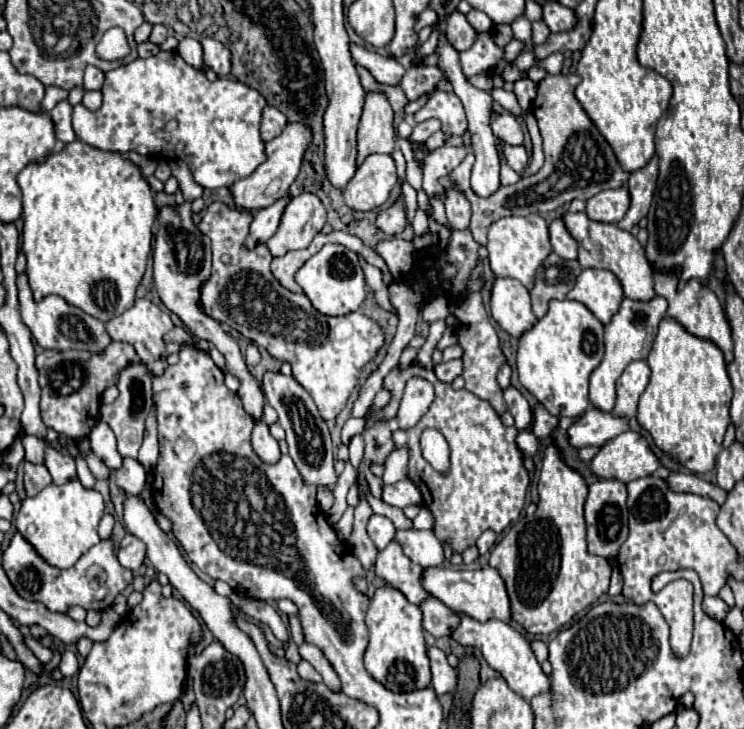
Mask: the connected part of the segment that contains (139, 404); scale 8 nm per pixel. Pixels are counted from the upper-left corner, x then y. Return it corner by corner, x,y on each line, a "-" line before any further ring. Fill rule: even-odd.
130,365
120,373
118,399
112,405
100,407
100,419
110,425
118,439
118,451
122,457
136,457
144,439
144,421
152,409
152,379
146,375
146,365

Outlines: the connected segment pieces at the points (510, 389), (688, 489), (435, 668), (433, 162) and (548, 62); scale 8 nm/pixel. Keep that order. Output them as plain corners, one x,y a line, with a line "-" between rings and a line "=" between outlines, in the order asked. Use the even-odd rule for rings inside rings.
508,385
504,389
504,401
506,401
508,411
512,413
512,417
516,421
516,429
526,431
532,423
532,409
530,409
528,401
524,399
524,395
514,385
=
674,473
666,481
668,481
670,489
674,489
674,491
702,495
702,497
708,497
708,499
716,501
718,505
722,505
724,499
726,499
726,491
724,489
720,489
718,485
702,479
696,473
=
430,647
428,657
430,657
430,667
432,667
432,687
436,695
440,697
444,693
454,693
456,691
456,669
450,667
450,663
446,661
446,655
438,647
=
438,147
424,159
424,183
422,189
430,197
430,205
434,207
434,219
438,223
446,223
444,215
444,203
436,197
442,185
438,183
438,177
444,177
450,173
460,161
470,153
470,147
=
554,53
552,57
544,59
544,61
536,61
536,65
540,65
542,69
546,69
548,73
558,73
562,69
562,53

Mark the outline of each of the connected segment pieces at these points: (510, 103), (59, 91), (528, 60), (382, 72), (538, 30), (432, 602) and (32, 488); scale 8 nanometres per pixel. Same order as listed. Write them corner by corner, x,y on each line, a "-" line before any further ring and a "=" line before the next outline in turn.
492,89
492,97
496,103
500,103
512,115
522,115
522,109
518,109
518,99
514,93
508,93
504,89
=
50,85
46,87
46,95
42,99
42,111
50,111
58,101
62,99
68,99
68,91
62,89
62,87
56,87
56,85
=
533,51
520,53
515,59
514,64
521,70
527,71
533,67
535,63
535,54
=
354,43
350,45
350,51
352,51
354,63
368,67
372,71
372,75
386,85
398,85
398,81
404,75
404,67
394,57
382,57
382,55
372,53
366,47
358,47
=
534,21
532,23
532,43
535,46
542,45
544,41
546,41
546,37
548,37
548,27
546,27
546,23
544,21
=
430,597
428,601
424,601
420,605
422,615
426,615
426,631
434,637
450,637
452,635
452,627
460,625
460,617
446,607
444,603
440,603
438,599
=
26,461
24,471
26,471
24,473
24,487
26,487
28,497
38,495
46,485
52,483
52,477
44,465
32,465

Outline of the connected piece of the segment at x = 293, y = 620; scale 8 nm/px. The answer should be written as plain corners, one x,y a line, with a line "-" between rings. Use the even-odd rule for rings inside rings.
290,615
288,617
289,620
289,630
290,630
290,637
296,643
296,645
302,645
305,642
304,634
302,631
301,623
298,616

